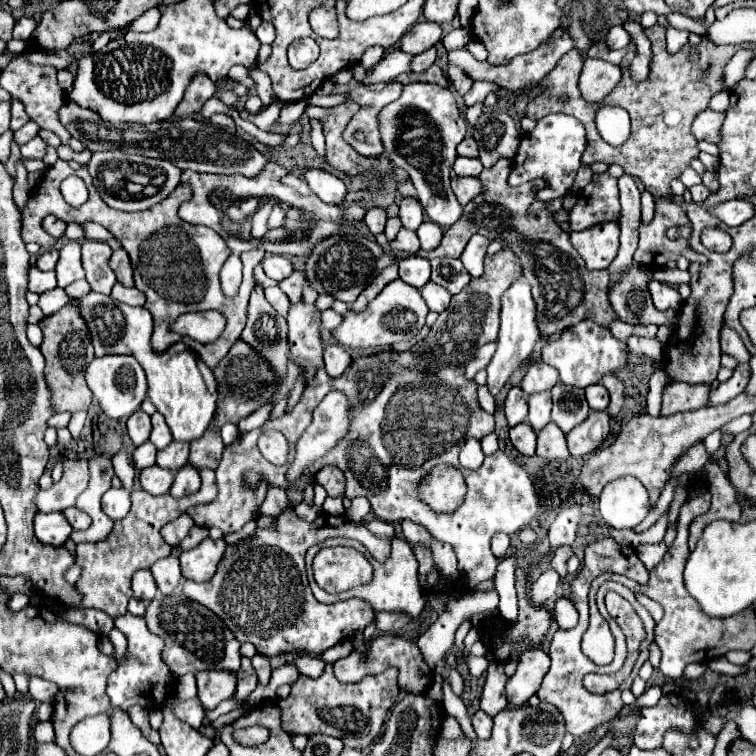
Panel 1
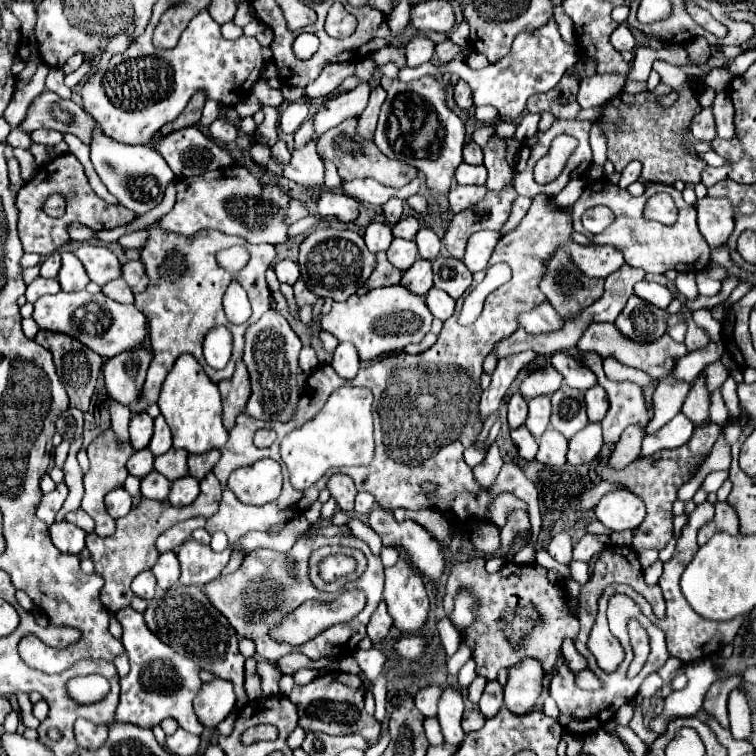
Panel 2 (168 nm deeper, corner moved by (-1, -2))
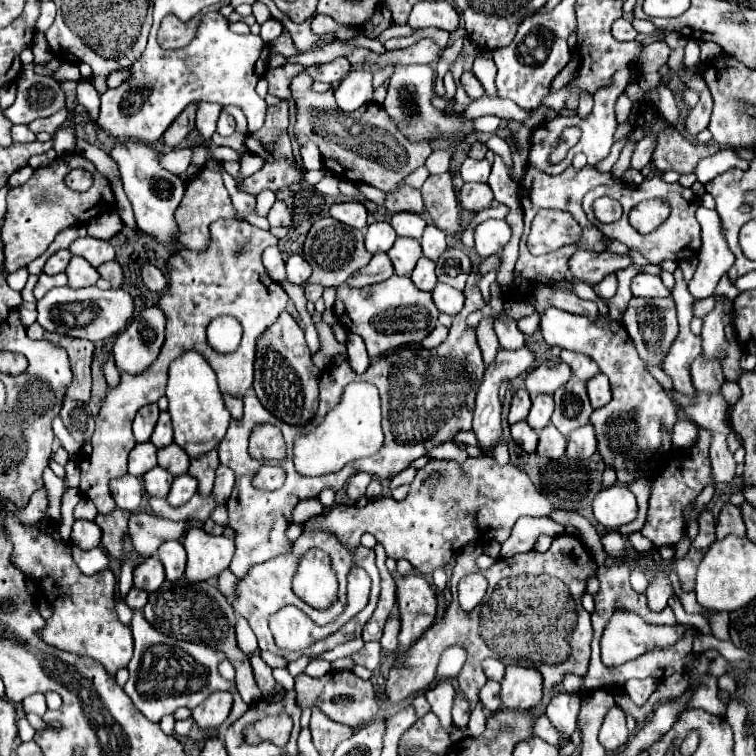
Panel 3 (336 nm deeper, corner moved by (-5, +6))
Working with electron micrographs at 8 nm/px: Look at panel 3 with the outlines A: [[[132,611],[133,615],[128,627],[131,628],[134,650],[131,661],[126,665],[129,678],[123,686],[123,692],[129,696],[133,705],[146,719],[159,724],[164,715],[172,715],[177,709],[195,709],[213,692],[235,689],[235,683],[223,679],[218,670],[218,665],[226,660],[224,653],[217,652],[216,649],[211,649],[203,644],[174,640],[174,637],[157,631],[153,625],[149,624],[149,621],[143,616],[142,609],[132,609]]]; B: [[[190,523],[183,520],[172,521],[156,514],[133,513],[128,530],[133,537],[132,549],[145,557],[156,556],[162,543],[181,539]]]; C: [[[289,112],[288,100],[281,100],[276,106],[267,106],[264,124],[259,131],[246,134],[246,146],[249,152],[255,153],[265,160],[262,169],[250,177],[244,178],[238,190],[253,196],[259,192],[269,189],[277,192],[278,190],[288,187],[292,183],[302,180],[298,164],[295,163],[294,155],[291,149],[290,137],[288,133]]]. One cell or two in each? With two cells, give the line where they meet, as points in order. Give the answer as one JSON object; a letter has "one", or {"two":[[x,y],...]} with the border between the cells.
{"A":"one","B":"one","C":"one"}

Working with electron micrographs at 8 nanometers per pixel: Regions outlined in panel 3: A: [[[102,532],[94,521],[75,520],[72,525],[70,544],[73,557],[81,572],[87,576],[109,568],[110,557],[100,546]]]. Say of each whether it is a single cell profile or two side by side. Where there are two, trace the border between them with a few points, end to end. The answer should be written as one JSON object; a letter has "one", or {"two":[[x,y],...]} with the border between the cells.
{"A":{"two":[[72,546],[75,545],[84,550],[99,546]]}}

